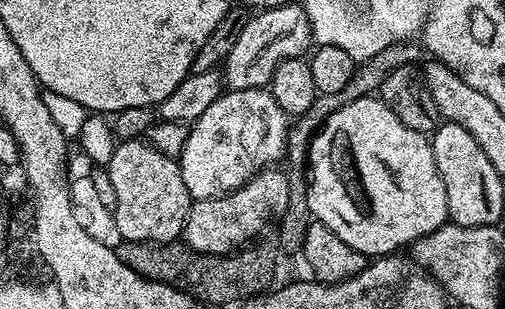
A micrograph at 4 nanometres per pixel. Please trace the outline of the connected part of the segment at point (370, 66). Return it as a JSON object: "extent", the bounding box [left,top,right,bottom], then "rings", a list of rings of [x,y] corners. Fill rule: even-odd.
{"extent":[277,40,424,254],"rings":[[[414,40],[390,43],[379,53],[367,59],[365,63],[358,64],[348,84],[340,88],[340,92],[316,95],[313,105],[305,113],[296,116],[296,119],[288,126],[285,170],[289,181],[289,200],[283,213],[277,221],[277,237],[280,247],[287,253],[298,254],[304,245],[305,234],[309,225],[313,222],[313,216],[309,209],[307,189],[307,160],[310,154],[311,138],[322,127],[328,117],[338,109],[344,108],[352,101],[357,101],[363,96],[374,94],[382,85],[385,77],[399,67],[407,67],[420,62],[424,48]],[[421,47],[421,48],[420,48]],[[423,50],[423,51],[422,51]],[[287,163],[287,164],[286,164]]]}

